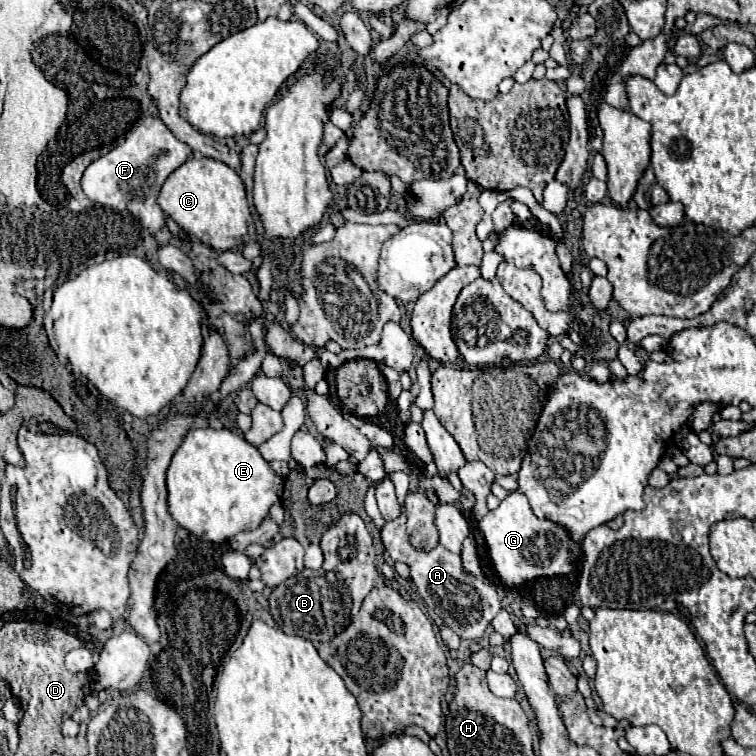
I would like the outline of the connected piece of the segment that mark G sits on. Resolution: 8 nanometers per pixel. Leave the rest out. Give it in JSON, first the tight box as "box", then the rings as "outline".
{"box":[479,492,581,586],"outline":[[[511,492],[499,508],[487,512],[479,522],[479,528],[489,546],[493,566],[505,586],[519,586],[541,576],[569,574],[581,556],[581,542],[575,542],[559,524],[537,518],[527,496],[521,492]]]}

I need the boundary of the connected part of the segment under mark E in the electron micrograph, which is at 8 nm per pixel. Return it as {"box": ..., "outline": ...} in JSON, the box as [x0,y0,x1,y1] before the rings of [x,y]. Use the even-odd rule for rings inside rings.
{"box":[167,426,283,542],"outline":[[[207,426],[189,430],[167,468],[167,504],[171,518],[205,542],[225,542],[239,532],[255,530],[265,520],[269,508],[281,498],[281,492],[283,478],[271,470],[255,446],[227,428],[215,430]]]}

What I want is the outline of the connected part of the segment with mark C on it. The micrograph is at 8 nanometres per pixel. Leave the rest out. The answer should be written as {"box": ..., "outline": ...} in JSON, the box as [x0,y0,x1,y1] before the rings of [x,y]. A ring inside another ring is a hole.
{"box":[157,156,253,252],"outline":[[[191,156],[175,172],[169,174],[161,186],[157,204],[187,234],[197,236],[203,244],[217,252],[231,250],[249,240],[249,226],[253,218],[247,206],[243,182],[233,168],[219,160]]]}

